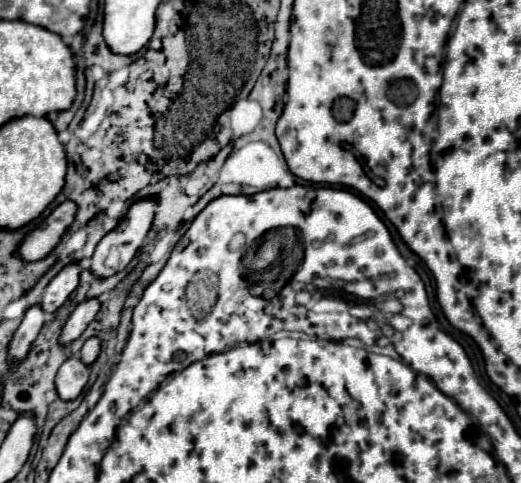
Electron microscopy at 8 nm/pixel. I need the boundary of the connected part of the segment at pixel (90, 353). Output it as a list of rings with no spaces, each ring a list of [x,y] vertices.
[[[89,338],[83,344],[83,348],[81,348],[81,360],[83,360],[83,364],[91,366],[97,360],[99,352],[101,352],[101,340],[99,338]]]

